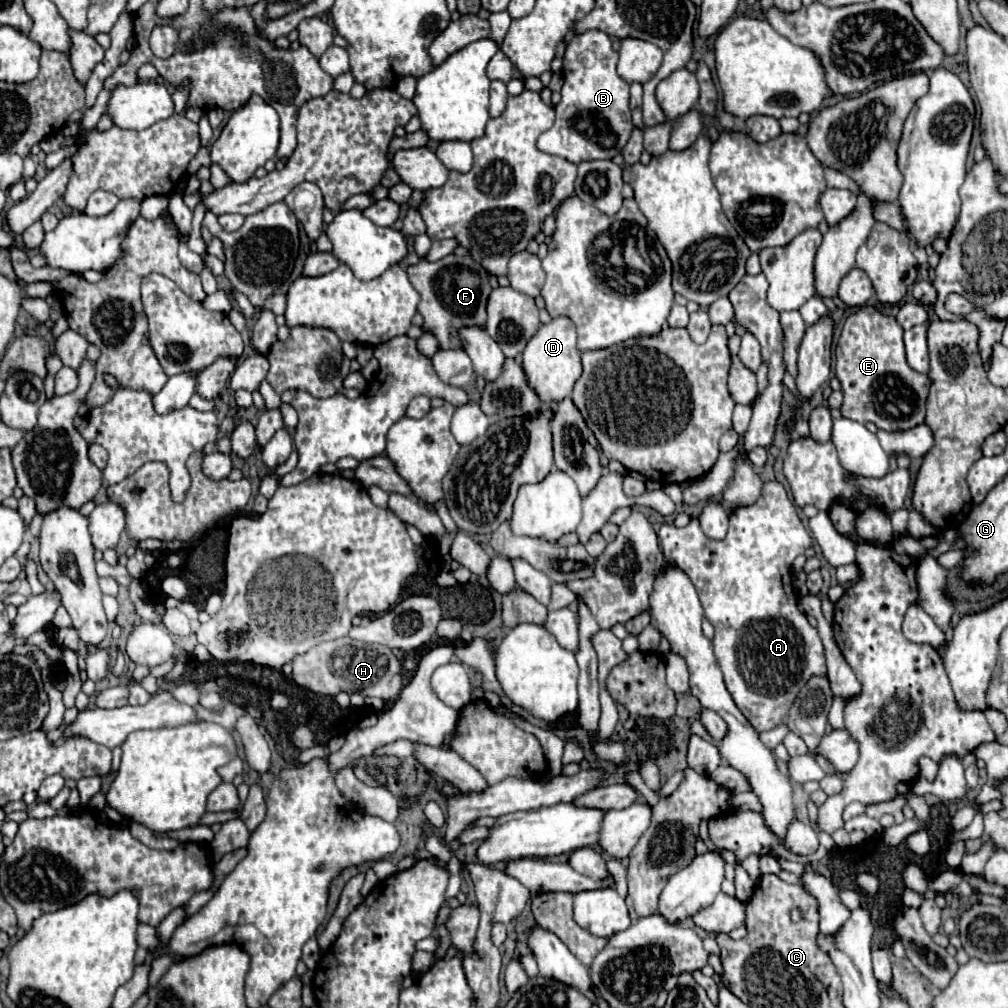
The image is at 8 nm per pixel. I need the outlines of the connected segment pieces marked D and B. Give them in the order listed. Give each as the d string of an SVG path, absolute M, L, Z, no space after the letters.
M556 317L542 325L522 351L522 369L542 403L558 403L572 393L574 383L582 373L580 351L576 349L576 327L568 317Z
M586 31L574 35L564 53L564 85L562 99L554 107L556 121L544 131L536 147L542 153L564 157L572 163L612 159L630 139L632 119L628 109L628 83L616 73L618 53L612 49L612 41L602 31Z

